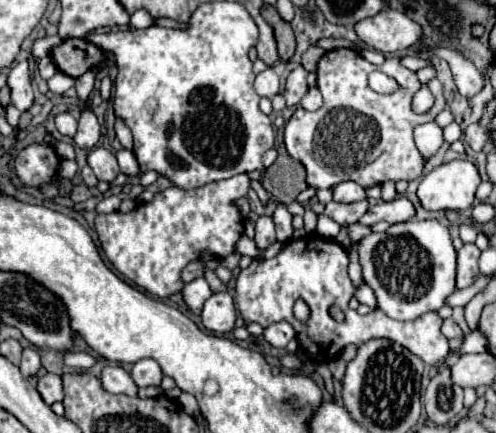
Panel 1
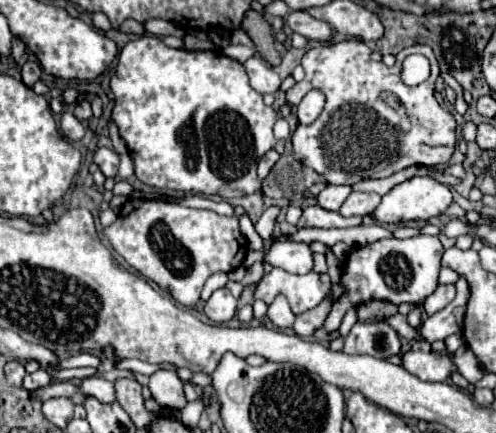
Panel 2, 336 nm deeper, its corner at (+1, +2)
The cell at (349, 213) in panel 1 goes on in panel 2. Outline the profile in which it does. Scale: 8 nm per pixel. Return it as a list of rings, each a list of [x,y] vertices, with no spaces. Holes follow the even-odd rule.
[[[351,193],[345,203],[341,205],[339,213],[343,217],[351,217],[351,215],[369,215],[377,205],[379,205],[381,197],[377,193]]]

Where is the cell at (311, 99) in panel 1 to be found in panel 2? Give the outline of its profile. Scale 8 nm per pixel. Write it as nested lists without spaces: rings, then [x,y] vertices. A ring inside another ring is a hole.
[[[311,89],[311,91],[301,99],[301,103],[297,105],[299,123],[301,123],[301,125],[313,123],[313,121],[321,115],[323,105],[325,105],[325,95],[323,95],[319,89]]]

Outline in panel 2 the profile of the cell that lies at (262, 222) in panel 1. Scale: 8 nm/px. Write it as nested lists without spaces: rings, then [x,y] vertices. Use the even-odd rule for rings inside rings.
[[[253,263],[251,267],[247,267],[247,273],[245,273],[245,277],[243,277],[243,285],[257,285],[259,281],[261,281],[261,277],[263,277],[263,273],[265,273],[265,269],[263,269],[263,263]]]

